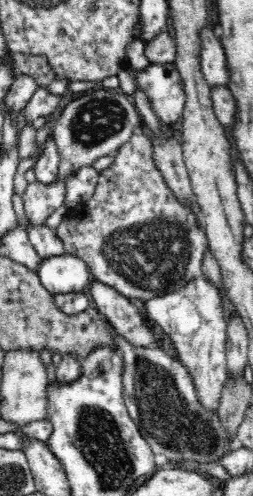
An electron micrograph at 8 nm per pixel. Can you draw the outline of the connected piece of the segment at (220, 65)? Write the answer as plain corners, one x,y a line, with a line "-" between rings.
208,26
201,29
200,34
200,65
203,78
211,87
218,84
225,86
229,81
226,55
222,43
214,36

